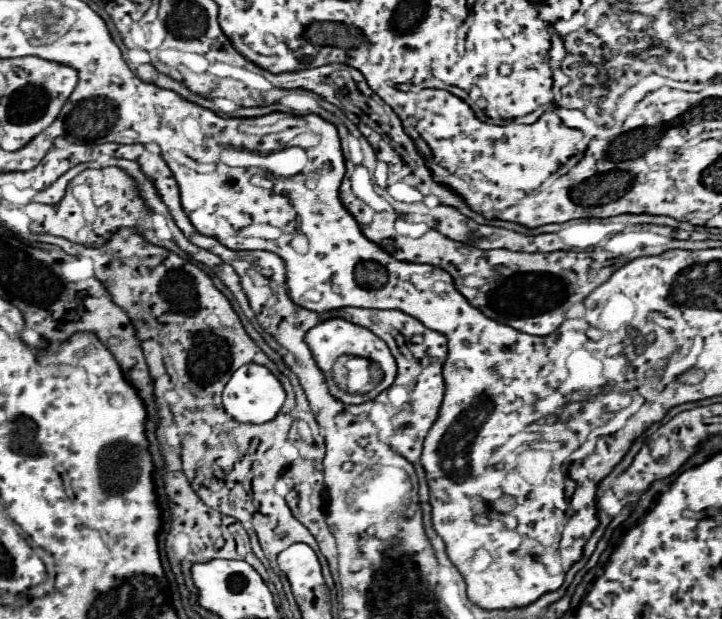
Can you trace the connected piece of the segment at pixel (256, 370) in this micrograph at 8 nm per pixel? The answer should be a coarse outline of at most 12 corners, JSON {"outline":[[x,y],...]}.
{"outline":[[266,367],[234,371],[222,407],[238,423],[276,419],[286,393]]}

